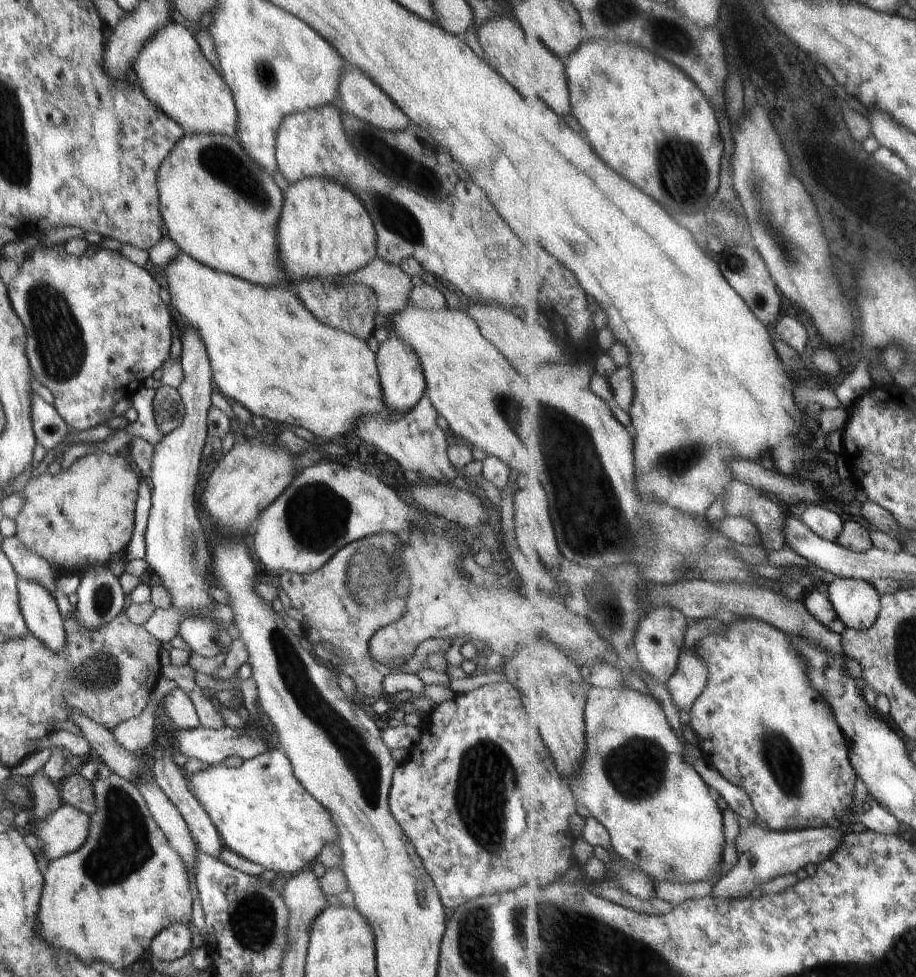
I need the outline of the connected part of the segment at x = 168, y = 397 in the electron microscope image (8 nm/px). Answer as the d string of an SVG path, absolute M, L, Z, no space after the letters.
M168 385L158 388L153 398L153 413L158 428L167 435L176 430L185 413L185 404L178 389Z

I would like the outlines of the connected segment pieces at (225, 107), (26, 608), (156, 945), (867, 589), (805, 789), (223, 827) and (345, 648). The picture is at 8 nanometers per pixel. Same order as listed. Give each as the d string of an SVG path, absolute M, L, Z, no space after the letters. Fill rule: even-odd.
M167 22L161 26L140 49L137 59L132 66L132 78L137 81L142 94L162 113L177 122L186 135L214 133L237 140L238 113L232 93L214 67L203 55L197 37L187 28L175 23Z
M18 579L17 593L29 632L59 654L65 645L66 631L56 599L42 585L31 580Z
M174 923L161 930L150 943L150 956L161 961L173 961L188 954L191 949L192 935L188 925Z
M837 577L829 586L830 598L849 630L871 629L883 612L883 595L864 579Z
M756 618L746 620L732 620L727 626L727 634L722 636L714 634L701 639L698 644L709 664L711 678L708 688L704 694L694 703L691 710L691 723L694 725L698 738L702 738L701 750L704 758L734 784L741 786L752 797L755 809L759 817L766 822L767 826L773 831L788 831L796 829L815 829L825 828L836 829L842 835L852 833L854 823L844 822L844 816L854 814L854 802L856 802L856 782L859 774L851 761L851 748L848 746L848 738L845 732L837 723L836 717L832 712L831 706L824 700L824 697L812 686L809 677L809 666L803 655L795 649L795 645L789 636L778 627L760 621Z
M274 749L272 751L265 752L264 754L255 756L253 759L243 761L242 766L239 766L238 768L218 764L210 767L210 769L206 770L205 772L185 775L187 776L187 781L189 782L191 791L195 794L195 797L202 805L202 808L206 811L206 814L210 817L210 820L216 827L216 830L220 833L223 846L228 848L228 850L232 850L232 852L235 852L238 854L238 856L244 858L244 860L249 860L254 864L263 866L265 870L272 870L272 872L276 872L276 874L282 873L288 877L293 876L304 870L304 868L311 867L311 865L317 862L317 858L319 857L324 845L337 842L339 830L336 823L333 821L332 815L330 812L328 812L328 809L324 805L321 805L320 802L318 802L316 798L314 798L314 796L312 796L304 788L304 785L297 779L290 759L282 750Z
M383 532L375 535L368 535L360 540L348 543L343 546L330 560L319 568L316 572L310 574L298 574L298 572L281 572L276 575L278 586L290 598L291 606L300 610L304 616L301 626L304 627L305 636L303 640L311 648L312 654L323 660L326 666L329 666L337 675L344 674L348 676L354 686L356 686L355 695L365 696L366 700L376 700L382 696L383 680L385 676L406 673L416 675L420 670L429 668L428 657L433 654L443 656L448 649L454 644L451 638L429 638L421 642L411 655L408 662L399 667L388 667L377 662L370 656L368 651L368 642L370 638L384 626L398 622L402 619L407 611L407 596L411 589L411 580L409 574L403 567L403 558L401 557L401 547L403 542L397 534ZM326 641L333 644L341 650L337 657L328 652L321 642Z

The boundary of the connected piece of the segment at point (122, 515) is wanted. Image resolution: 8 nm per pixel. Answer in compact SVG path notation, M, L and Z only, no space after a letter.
M102 452L80 457L66 471L55 476L47 470L29 480L22 490L24 505L15 518L16 534L27 547L34 549L49 562L50 566L56 567L59 574L71 572L77 575L88 561L108 565L114 555L126 548L132 538L139 480L136 472L122 456Z

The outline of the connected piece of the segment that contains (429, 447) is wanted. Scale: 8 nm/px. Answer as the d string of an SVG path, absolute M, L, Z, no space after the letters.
M423 394L423 397L411 408L401 420L387 420L388 408L384 407L376 415L363 415L353 430L354 438L360 436L364 442L374 444L388 456L391 456L404 469L413 470L422 479L436 480L438 483L448 484L456 477L456 469L446 454L449 448L446 441L447 431L443 431L436 423L438 413L432 406L430 399Z

